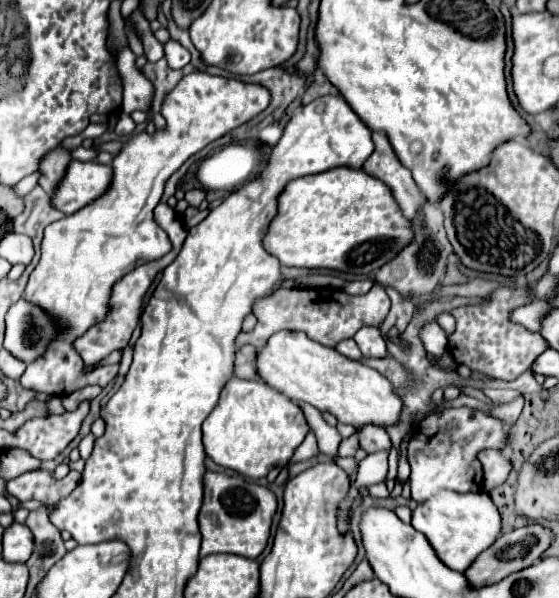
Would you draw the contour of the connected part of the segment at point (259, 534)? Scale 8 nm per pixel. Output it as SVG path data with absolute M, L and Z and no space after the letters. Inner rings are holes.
M206 472L204 502L198 514L198 524L202 532L200 556L214 552L228 552L256 560L260 552L266 548L274 512L276 512L276 496L266 486L248 482L244 476Z

